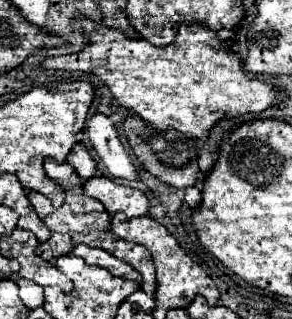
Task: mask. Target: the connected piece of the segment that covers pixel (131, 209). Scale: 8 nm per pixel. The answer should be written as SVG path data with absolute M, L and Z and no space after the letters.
M91 177L83 183L83 193L95 197L103 203L109 215L125 213L127 217L141 217L147 215L149 201L143 191L115 183L109 177Z

